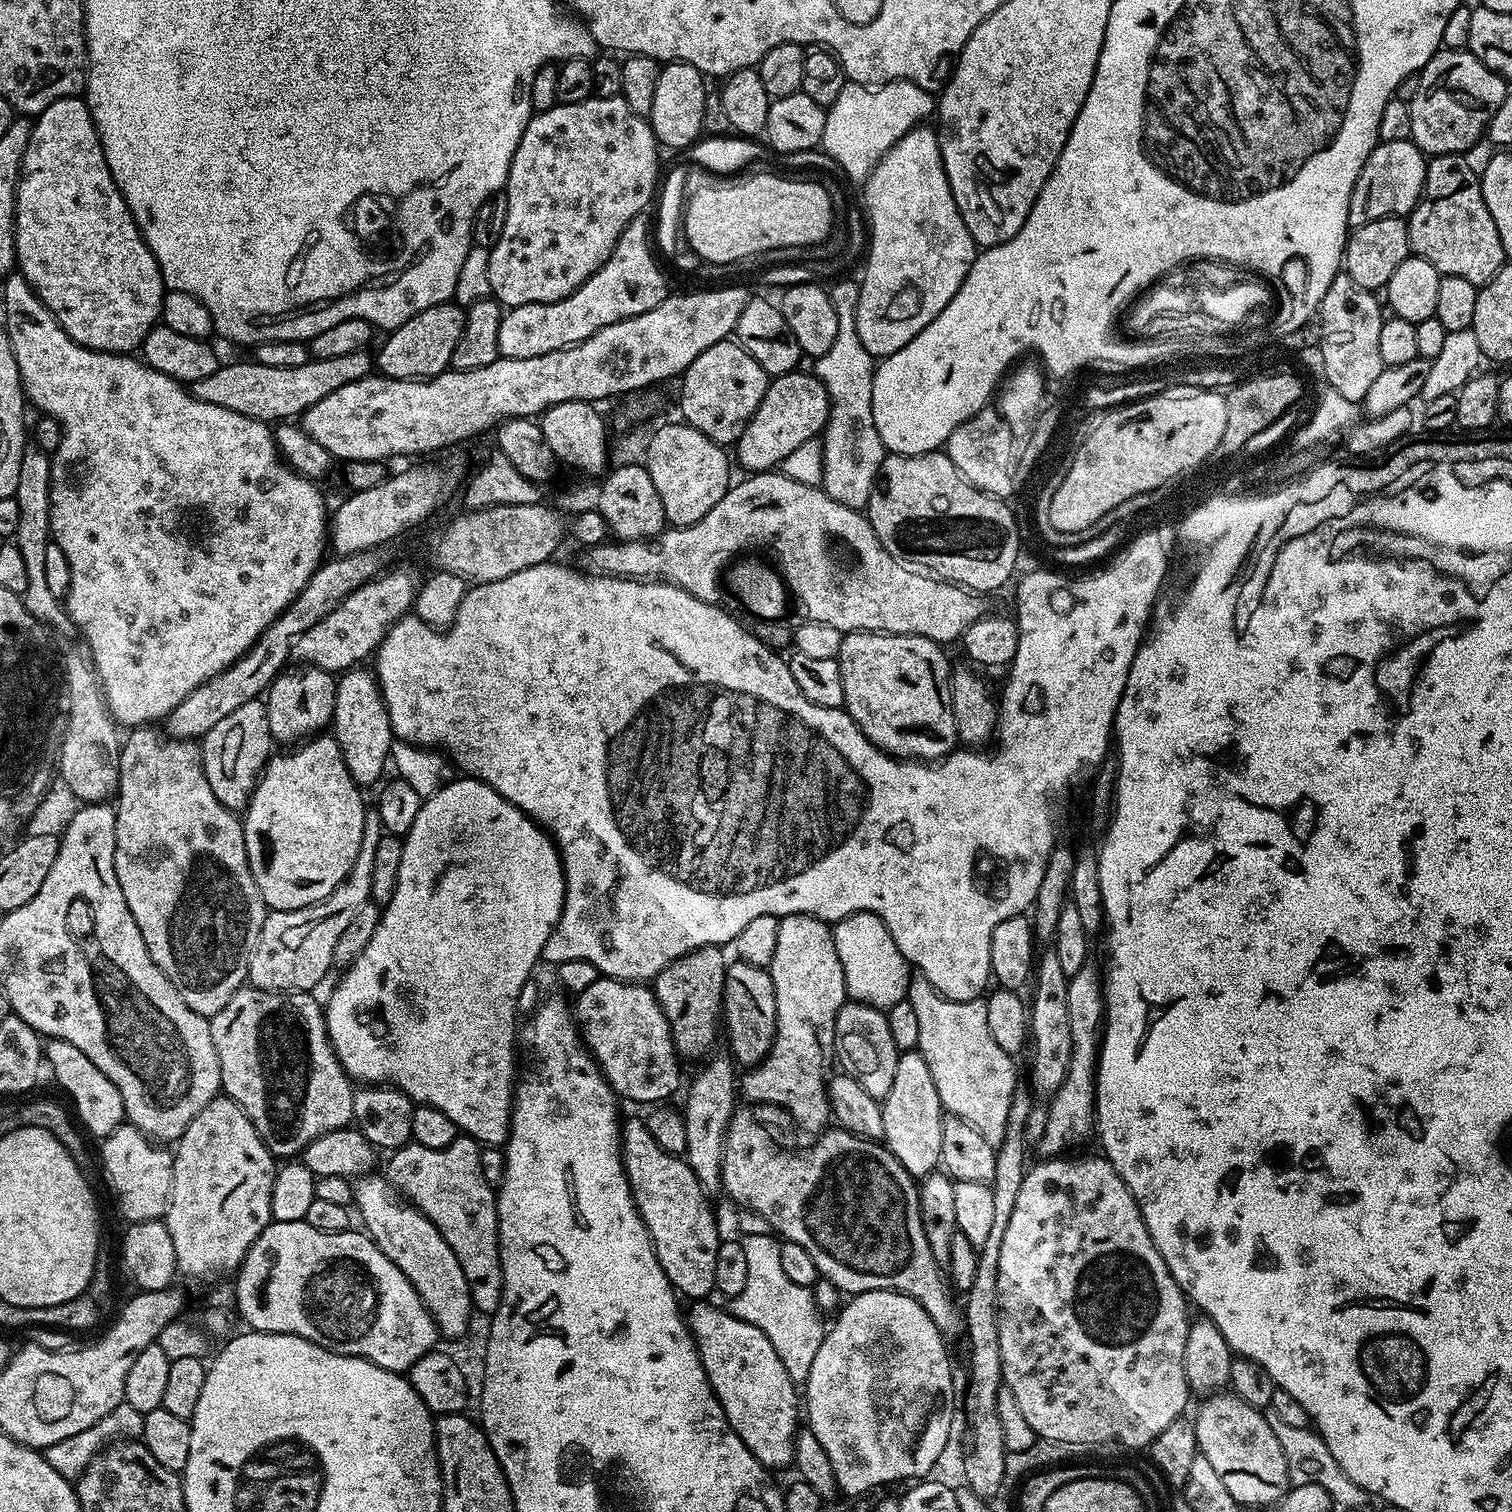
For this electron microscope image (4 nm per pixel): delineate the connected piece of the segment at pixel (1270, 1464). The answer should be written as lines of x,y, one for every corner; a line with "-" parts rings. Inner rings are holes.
1221,1390
1205,1399
1204,1404
1194,1415
1196,1425
1196,1446
1198,1452
1206,1456
1207,1461
1214,1466
1223,1485
1230,1490
1232,1498
1241,1506
1247,1504
1277,1504
1290,1487
1288,1463
1286,1454
1282,1454
1282,1442
1278,1442
1278,1434
1270,1426
1267,1415
1261,1409
1250,1406
1231,1390

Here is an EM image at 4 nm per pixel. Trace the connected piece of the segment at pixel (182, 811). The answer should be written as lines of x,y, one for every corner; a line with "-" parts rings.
141,726
127,733
120,750
120,787
114,800
116,814
116,845
114,846
114,874
118,878
118,886
122,886
122,898
126,898
126,906
138,922
142,938
146,942
146,950
150,950
150,958
166,974
168,981
178,989
189,990
204,984
216,968
228,968
232,964
232,952
237,956
236,964
240,970
247,969
250,950
256,947
256,939
264,925
266,905
260,896
258,886
252,877
246,854
244,841
244,825
241,817
232,812
218,798
214,798
214,790
210,790
210,782
206,782
204,773
204,757
199,743
191,740
172,739
156,726

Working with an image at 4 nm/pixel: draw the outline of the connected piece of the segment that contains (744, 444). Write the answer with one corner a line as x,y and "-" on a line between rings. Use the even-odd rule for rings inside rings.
793,370
769,379
768,389
758,406
758,410
754,410
750,422
744,427
740,439
734,445
734,451
736,451
736,456
734,452
735,463
737,460
745,468
745,473
767,472
775,469
777,466
783,465
786,454
798,450
798,446
802,446
802,442
817,439
826,428
829,414
827,388
819,377
811,371
800,371

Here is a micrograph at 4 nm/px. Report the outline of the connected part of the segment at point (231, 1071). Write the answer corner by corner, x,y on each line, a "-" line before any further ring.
248,984
243,987
237,987
231,998
209,1019
211,1038
219,1056
221,1091
247,1114
273,1157
296,1158
322,1134
330,1134
330,1130
346,1128
353,1123
354,1084
332,1049
324,1008
321,1001
319,1004
312,997
311,991
270,992

